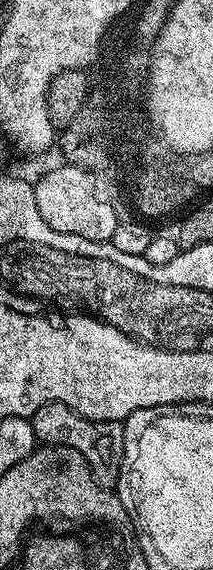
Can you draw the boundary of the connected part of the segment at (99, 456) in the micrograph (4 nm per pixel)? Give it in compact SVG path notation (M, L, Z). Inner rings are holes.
M54 401L36 409L31 420L33 422L33 433L41 445L66 445L75 451L79 451L79 455L83 455L83 459L87 459L87 463L93 469L95 479L104 489L113 489L118 484L121 475L121 457L124 455L124 427L122 422L92 421L83 415L79 415L71 407Z

